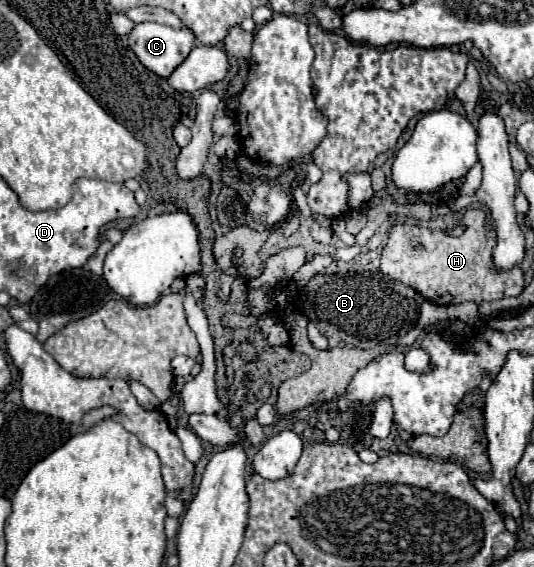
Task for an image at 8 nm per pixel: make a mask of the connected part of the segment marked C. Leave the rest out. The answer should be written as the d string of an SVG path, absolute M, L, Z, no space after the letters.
M142 22L128 34L128 46L136 58L158 76L166 78L182 64L182 60L194 48L194 32L188 28L170 28L166 24Z

